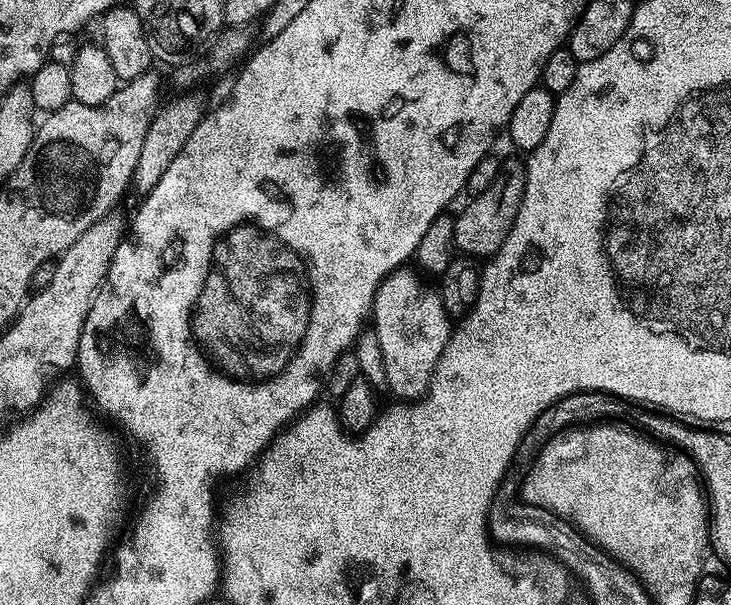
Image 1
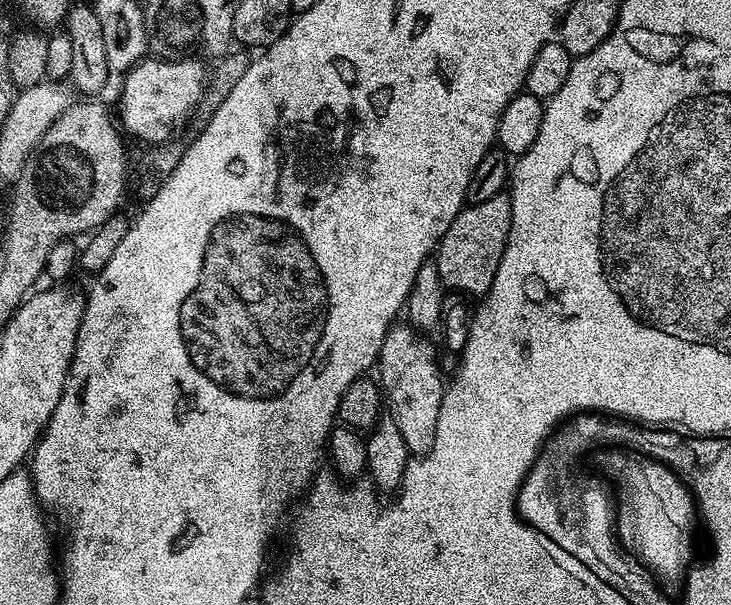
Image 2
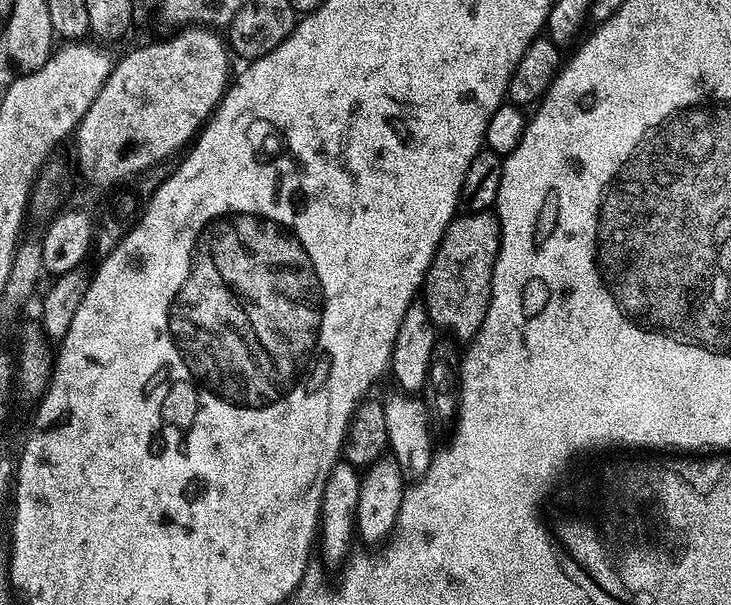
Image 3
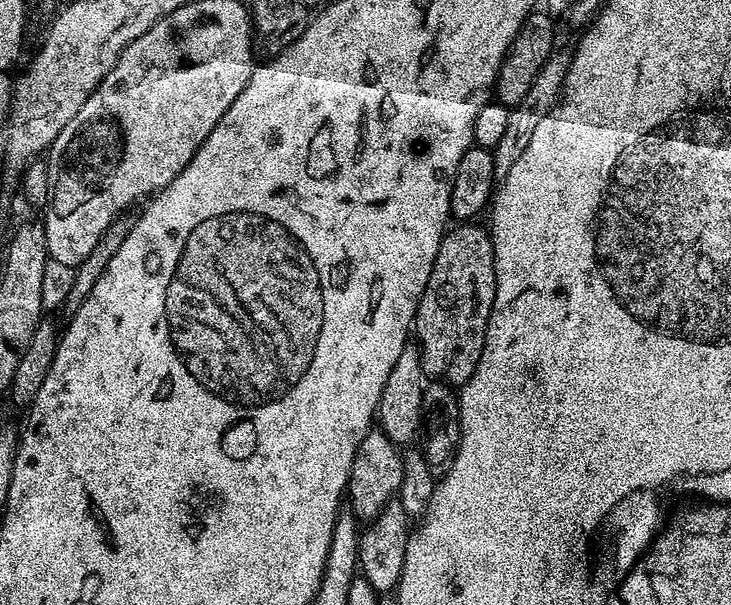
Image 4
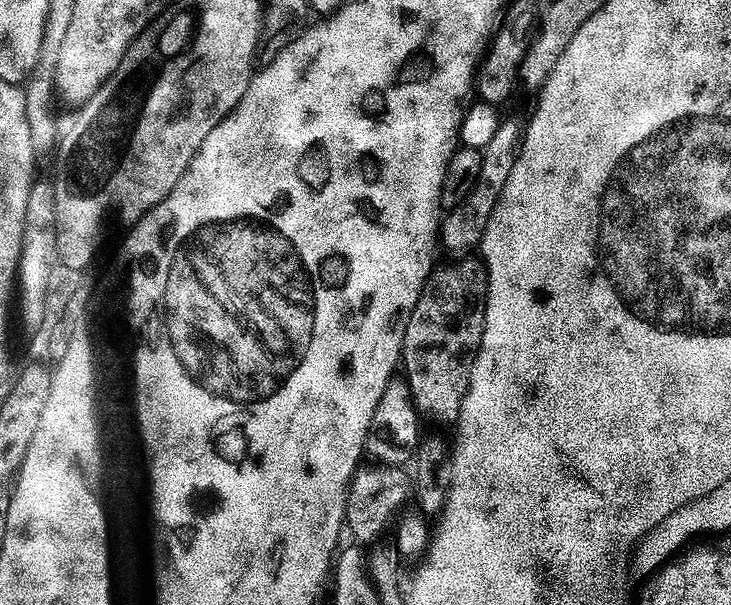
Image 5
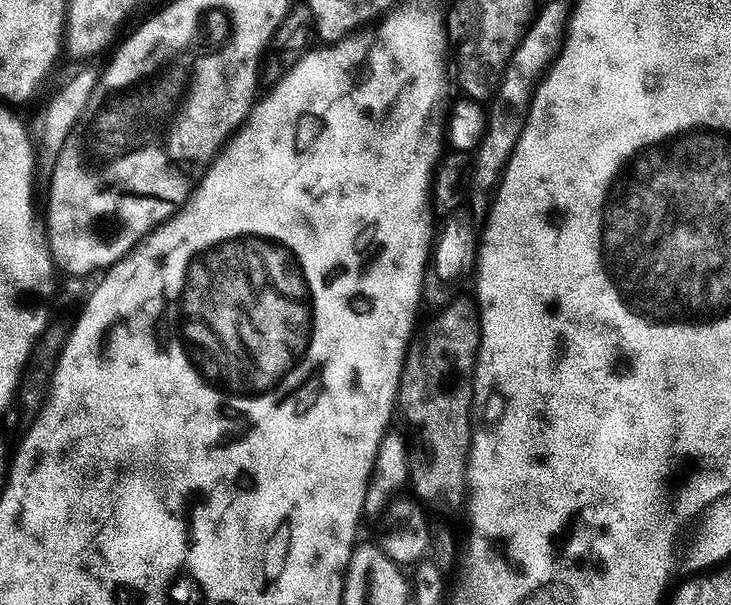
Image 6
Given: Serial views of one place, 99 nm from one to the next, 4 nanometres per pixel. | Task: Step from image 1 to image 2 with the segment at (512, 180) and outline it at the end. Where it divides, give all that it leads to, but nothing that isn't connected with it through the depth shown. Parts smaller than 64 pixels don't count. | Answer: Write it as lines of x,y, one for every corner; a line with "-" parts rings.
507,195
486,198
486,202
469,203
461,208
454,222
450,222
450,230
446,230
434,256
445,289
468,298
483,298
494,282
494,274
498,274
498,262
502,262
511,225
512,201

